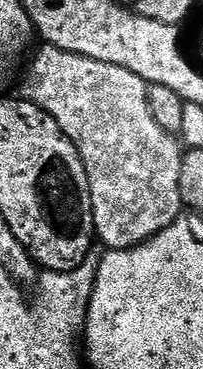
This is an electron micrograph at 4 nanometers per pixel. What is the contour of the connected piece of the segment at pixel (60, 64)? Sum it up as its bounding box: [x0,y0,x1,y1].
[20,49,184,251]

